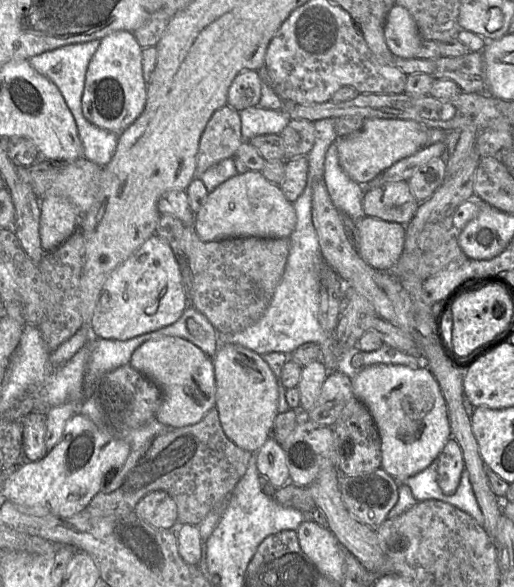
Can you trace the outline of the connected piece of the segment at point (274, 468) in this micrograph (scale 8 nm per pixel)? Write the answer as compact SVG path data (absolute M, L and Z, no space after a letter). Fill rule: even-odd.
M269 438L257 452L257 468L261 476L277 489L290 481L285 452L273 439Z

